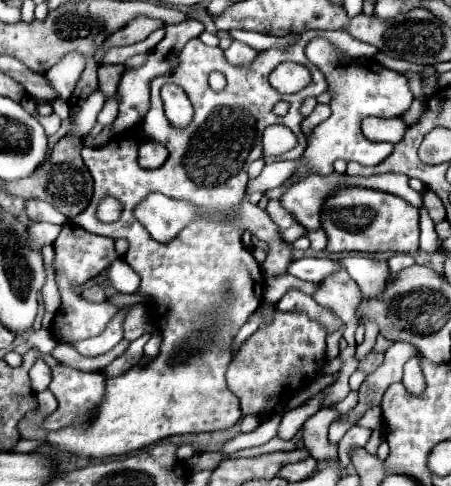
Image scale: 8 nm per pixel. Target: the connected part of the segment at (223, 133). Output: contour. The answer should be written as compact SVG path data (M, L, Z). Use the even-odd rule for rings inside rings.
M312 30L300 34L296 44L290 46L292 50L260 52L250 66L232 66L219 47L207 46L202 44L202 40L194 38L180 52L180 66L174 72L150 82L152 106L140 124L138 138L120 136L112 138L104 146L82 150L84 164L94 178L94 196L88 208L68 218L68 222L98 236L128 240L130 246L124 254L124 260L142 280L136 294L150 298L148 306L154 310L154 322L162 334L162 348L152 362L134 366L130 372L106 380L106 398L96 410L90 428L62 428L56 432L44 432L40 424L44 416L58 408L58 402L50 390L38 392L38 410L26 414L18 424L22 438L44 440L54 448L72 452L76 456L102 458L130 454L174 434L224 430L242 418L240 402L228 390L224 374L232 360L234 336L262 302L264 274L260 272L260 264L254 260L252 252L242 246L240 238L244 228L232 222L232 214L238 212L244 200L248 162L262 158L262 132L266 126L284 124L298 136L298 146L280 158L294 160L304 154L306 136L300 130L302 100L308 96L318 96L328 88L326 78L314 64L308 64L304 54L306 44L316 36L328 38L350 58L372 58L378 52L378 48L372 44L354 40L344 30ZM280 62L298 62L306 66L312 74L312 82L292 96L276 92L270 86L268 76ZM212 70L224 70L228 86L222 92L214 92L208 84L208 74ZM164 84L178 84L184 88L188 98L192 98L196 114L192 124L184 130L174 128L164 116L160 100L160 88ZM280 100L290 104L288 114L282 118L272 112L274 104ZM142 136L160 142L170 150L170 156L162 168L144 170L138 166L138 146ZM152 192L184 199L198 206L198 218L194 218L174 240L166 244L150 238L148 230L134 216L134 206ZM104 196L114 196L124 206L122 218L114 224L96 222L94 210ZM216 214L222 214L224 218L218 220Z

